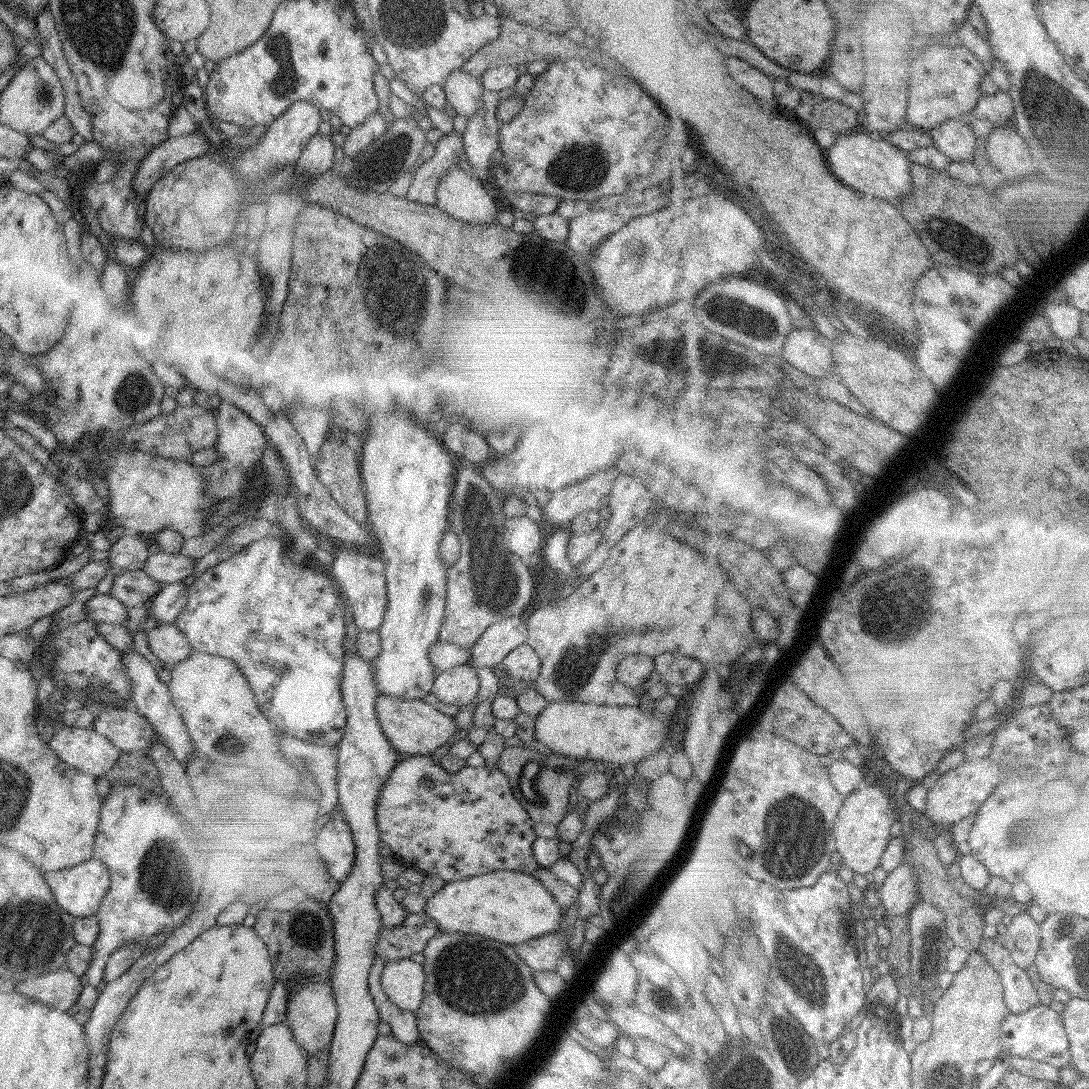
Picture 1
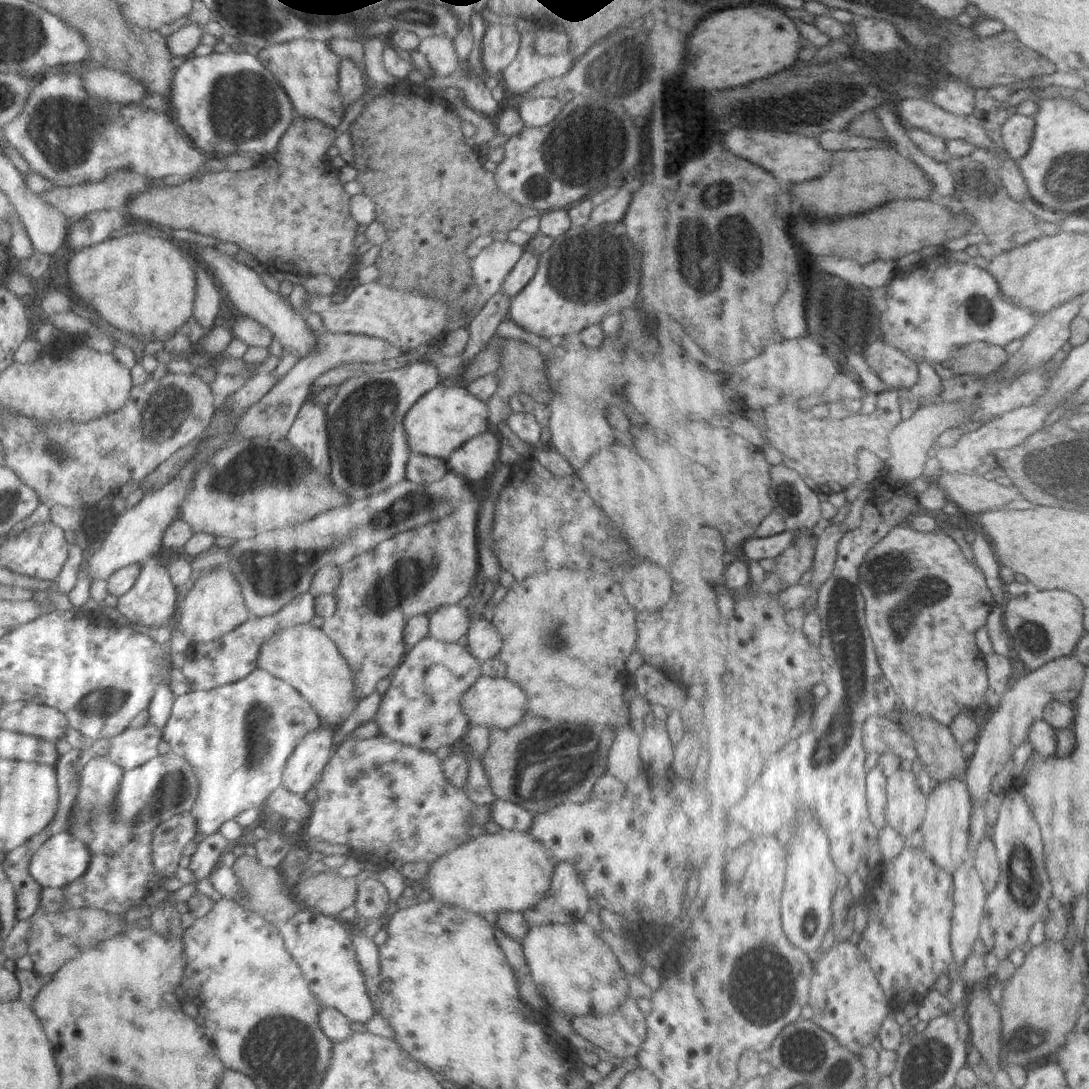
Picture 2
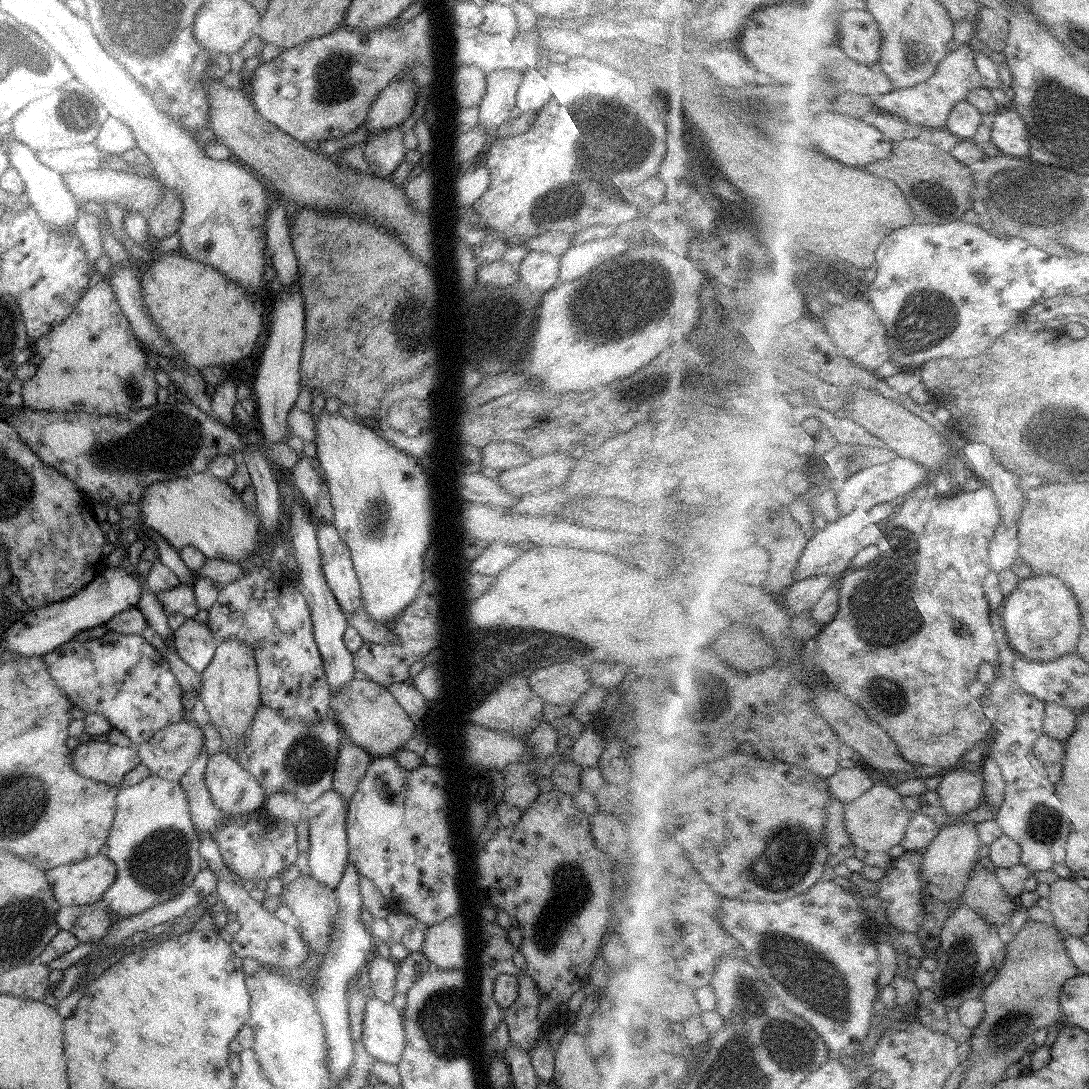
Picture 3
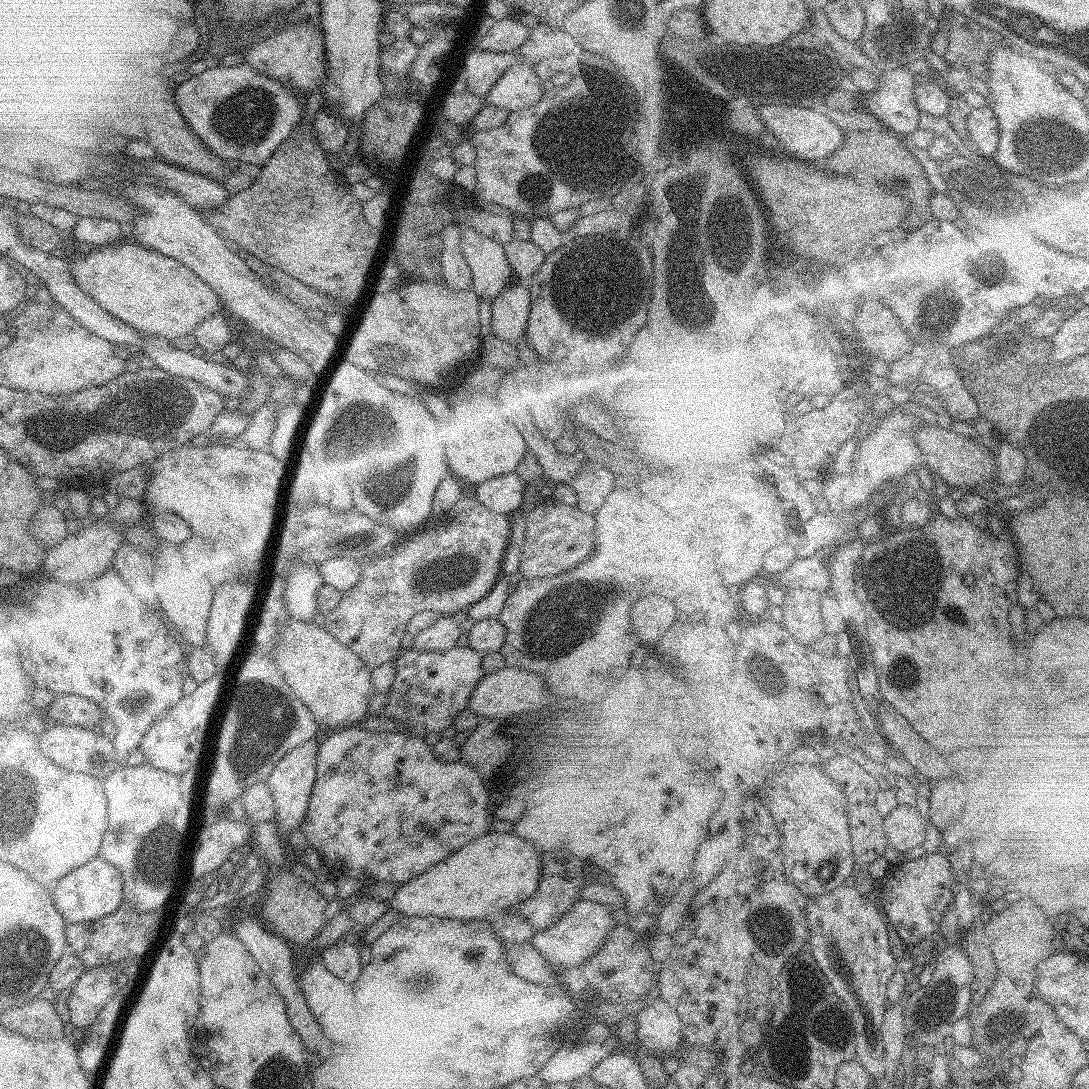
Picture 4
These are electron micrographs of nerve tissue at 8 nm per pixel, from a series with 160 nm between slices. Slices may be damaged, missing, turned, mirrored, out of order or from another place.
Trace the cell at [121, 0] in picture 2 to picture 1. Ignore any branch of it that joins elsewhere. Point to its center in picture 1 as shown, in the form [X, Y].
[182, 14]

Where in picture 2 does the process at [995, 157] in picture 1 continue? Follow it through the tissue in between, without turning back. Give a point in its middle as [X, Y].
[1019, 131]

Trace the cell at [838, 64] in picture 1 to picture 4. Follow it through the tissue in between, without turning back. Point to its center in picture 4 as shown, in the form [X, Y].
[847, 19]

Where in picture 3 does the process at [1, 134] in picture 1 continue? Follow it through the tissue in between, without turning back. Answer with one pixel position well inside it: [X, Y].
[86, 157]

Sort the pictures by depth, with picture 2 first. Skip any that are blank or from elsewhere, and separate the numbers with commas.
2, 4, 3, 1

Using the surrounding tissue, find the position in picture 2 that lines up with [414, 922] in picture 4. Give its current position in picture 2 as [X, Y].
[422, 912]

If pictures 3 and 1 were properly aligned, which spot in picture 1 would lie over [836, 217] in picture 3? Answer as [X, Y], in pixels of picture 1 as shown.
[851, 248]

